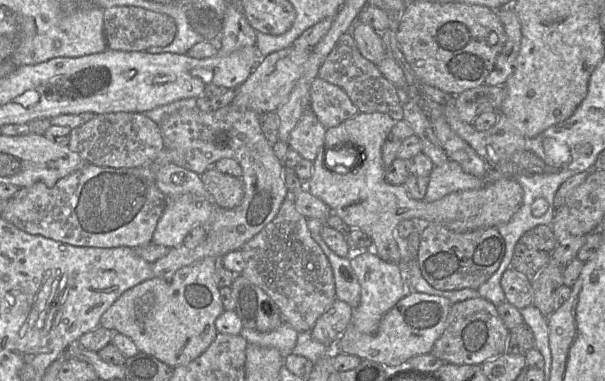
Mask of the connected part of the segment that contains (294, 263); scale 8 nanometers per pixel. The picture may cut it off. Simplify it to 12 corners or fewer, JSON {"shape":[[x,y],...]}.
{"shape":[[288,196],[240,249],[240,274],[311,331],[337,299],[331,264]]}

